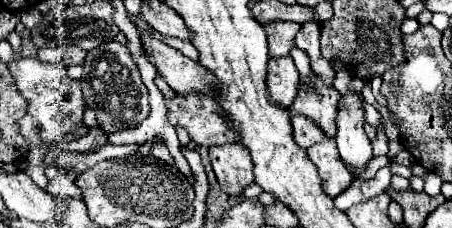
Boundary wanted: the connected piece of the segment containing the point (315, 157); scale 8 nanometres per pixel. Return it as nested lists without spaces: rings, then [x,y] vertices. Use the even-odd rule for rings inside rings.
[[[324,139],[318,145],[306,149],[306,153],[308,153],[308,159],[318,169],[324,193],[328,193],[332,199],[340,195],[352,183],[354,177],[344,169],[344,163],[340,161],[340,155],[336,153],[334,139]]]

